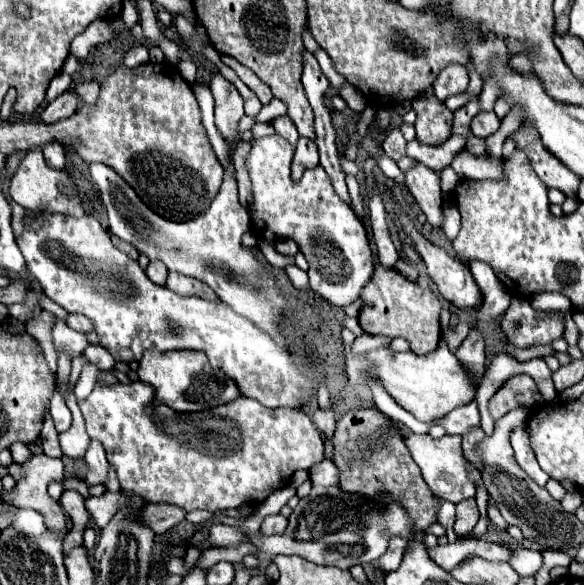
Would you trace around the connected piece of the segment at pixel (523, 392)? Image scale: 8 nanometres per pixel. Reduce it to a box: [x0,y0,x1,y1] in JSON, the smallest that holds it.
[488,374,544,420]

